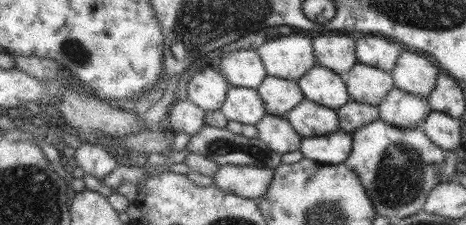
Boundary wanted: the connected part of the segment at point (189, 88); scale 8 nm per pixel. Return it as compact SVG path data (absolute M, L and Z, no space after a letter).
M206 67L196 71L196 75L186 85L187 100L200 109L216 111L221 108L229 83L214 69Z

